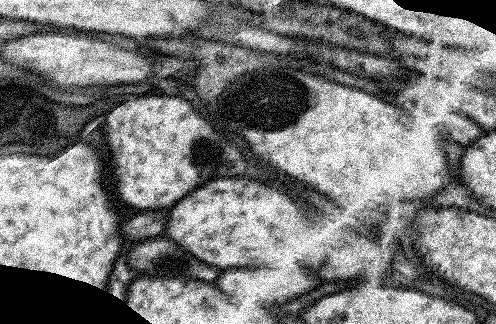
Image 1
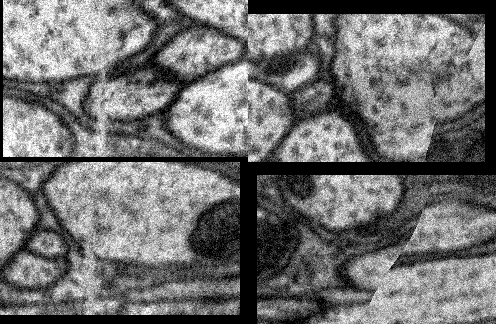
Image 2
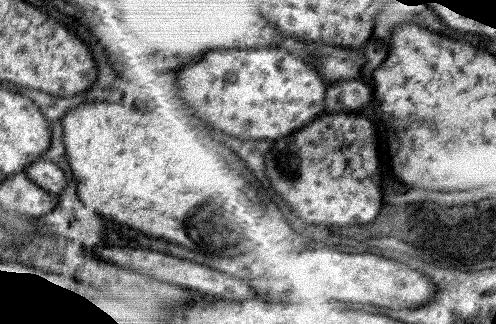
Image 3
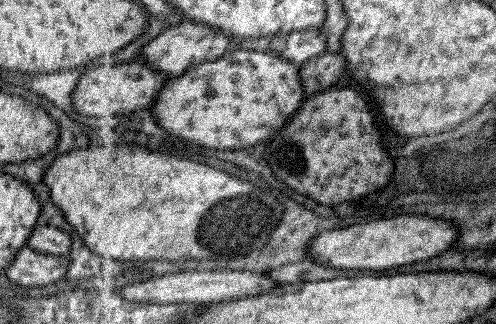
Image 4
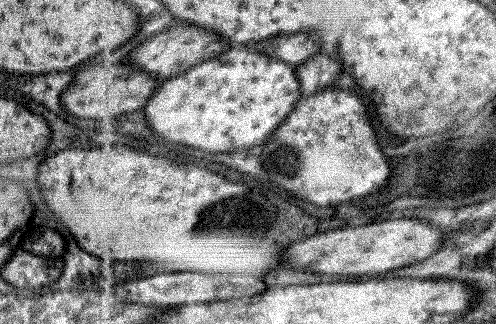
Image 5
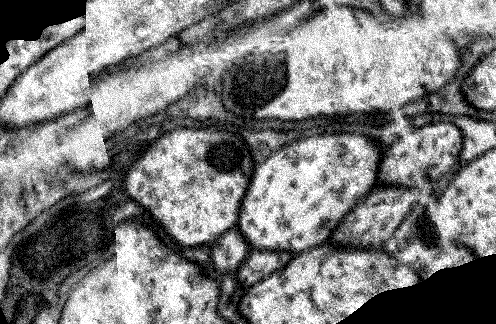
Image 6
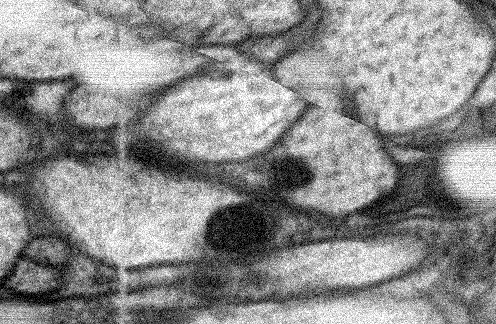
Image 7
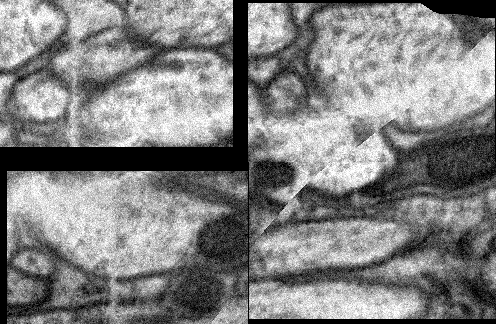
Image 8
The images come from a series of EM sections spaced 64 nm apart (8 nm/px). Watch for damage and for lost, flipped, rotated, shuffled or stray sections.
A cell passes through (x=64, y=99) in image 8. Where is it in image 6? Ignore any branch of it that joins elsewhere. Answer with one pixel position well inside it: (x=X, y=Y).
(x=430, y=150)

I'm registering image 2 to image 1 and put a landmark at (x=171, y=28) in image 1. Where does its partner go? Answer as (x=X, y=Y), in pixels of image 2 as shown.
(x=349, y=317)

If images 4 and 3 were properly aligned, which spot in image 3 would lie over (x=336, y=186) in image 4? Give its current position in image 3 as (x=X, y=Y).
(x=317, y=208)

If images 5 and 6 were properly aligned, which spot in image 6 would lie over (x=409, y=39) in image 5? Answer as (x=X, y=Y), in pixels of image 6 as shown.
(x=152, y=320)

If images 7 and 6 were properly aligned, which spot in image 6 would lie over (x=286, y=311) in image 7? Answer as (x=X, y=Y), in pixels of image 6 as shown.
(x=161, y=26)

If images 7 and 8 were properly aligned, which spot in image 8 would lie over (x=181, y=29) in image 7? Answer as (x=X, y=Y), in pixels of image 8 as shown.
(x=162, y=31)

